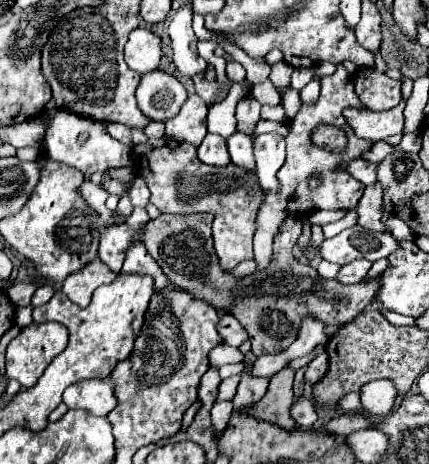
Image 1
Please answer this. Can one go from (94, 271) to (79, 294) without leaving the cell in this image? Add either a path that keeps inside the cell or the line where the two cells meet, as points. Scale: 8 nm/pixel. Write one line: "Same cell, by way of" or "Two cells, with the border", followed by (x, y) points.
Same cell, by way of (91, 285)

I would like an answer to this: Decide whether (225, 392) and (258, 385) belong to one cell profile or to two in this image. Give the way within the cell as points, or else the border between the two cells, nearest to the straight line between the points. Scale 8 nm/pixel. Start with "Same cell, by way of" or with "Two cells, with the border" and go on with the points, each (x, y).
Two cells, with the border (233, 401), (238, 389), (238, 384), (240, 384), (240, 373)

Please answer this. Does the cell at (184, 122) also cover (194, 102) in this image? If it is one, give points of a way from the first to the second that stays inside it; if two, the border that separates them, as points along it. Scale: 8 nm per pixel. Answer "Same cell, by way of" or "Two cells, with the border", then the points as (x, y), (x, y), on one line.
Same cell, by way of (186, 112)

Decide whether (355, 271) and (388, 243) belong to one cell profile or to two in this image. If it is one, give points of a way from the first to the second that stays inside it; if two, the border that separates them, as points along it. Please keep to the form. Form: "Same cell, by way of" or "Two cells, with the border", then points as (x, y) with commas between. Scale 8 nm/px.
Two cells, with the border (341, 267), (345, 266), (346, 264), (349, 264), (350, 262), (353, 262), (354, 260), (359, 259), (366, 259), (373, 263)

